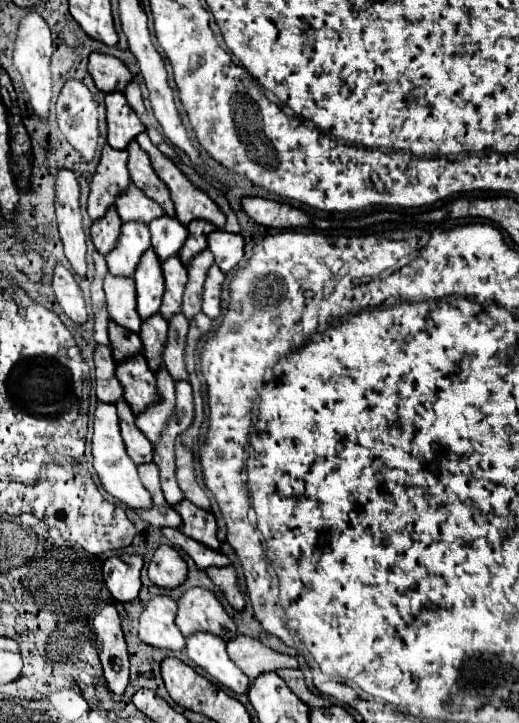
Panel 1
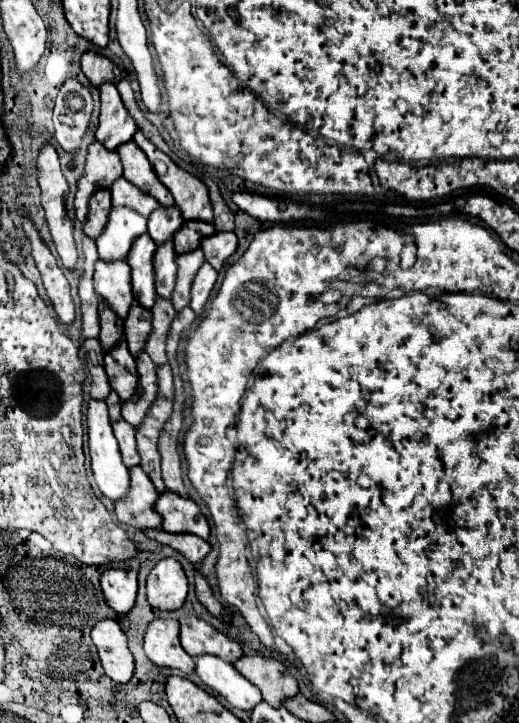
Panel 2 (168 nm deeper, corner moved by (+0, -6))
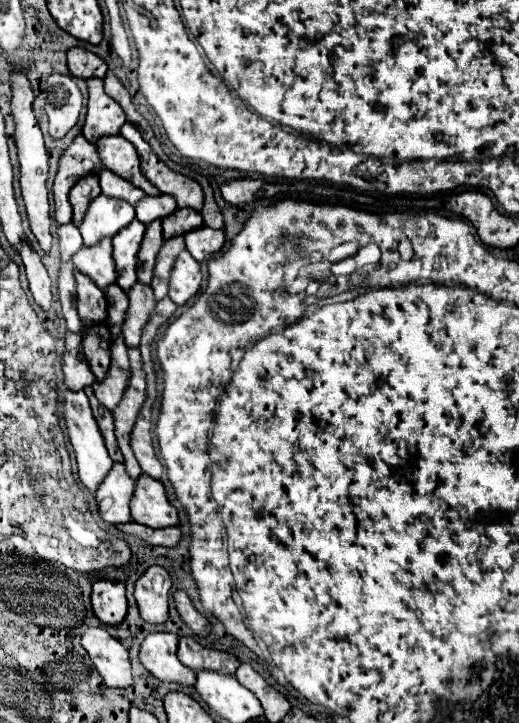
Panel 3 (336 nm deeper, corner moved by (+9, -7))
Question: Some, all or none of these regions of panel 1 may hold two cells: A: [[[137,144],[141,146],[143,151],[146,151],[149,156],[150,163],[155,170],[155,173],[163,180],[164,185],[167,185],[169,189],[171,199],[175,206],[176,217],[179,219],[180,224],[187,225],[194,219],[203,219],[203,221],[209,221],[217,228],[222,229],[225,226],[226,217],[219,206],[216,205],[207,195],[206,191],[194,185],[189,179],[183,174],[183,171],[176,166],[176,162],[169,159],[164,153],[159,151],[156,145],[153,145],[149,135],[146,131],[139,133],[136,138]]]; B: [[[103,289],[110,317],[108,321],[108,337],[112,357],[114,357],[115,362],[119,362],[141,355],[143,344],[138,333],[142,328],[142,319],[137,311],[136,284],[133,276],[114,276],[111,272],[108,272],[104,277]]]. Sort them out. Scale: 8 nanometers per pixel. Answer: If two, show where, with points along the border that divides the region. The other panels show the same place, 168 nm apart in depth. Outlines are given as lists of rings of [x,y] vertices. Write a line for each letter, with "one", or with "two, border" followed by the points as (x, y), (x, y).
A: one
B: two, border (110, 317), (116, 323), (137, 334)

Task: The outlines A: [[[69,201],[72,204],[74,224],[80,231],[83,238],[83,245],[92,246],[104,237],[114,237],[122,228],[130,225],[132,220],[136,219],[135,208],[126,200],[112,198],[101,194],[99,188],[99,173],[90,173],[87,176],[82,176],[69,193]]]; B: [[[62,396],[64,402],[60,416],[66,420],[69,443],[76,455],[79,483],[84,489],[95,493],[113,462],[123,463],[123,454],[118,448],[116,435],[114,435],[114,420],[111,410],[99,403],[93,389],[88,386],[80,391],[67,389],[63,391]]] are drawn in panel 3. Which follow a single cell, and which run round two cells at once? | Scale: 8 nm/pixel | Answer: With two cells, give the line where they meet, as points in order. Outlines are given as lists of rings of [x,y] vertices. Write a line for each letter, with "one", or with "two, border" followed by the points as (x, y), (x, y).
A: two, border (100, 194), (87, 205), (78, 224)
B: two, border (83, 390), (102, 436), (107, 454), (113, 461)

